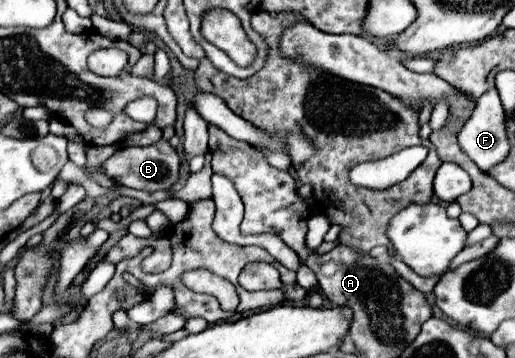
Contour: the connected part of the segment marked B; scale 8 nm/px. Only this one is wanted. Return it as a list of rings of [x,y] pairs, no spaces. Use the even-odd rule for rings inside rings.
[[[162,138],[152,146],[124,146],[116,150],[102,166],[102,172],[106,172],[116,184],[136,188],[136,190],[170,190],[180,176],[180,156],[178,152]]]

